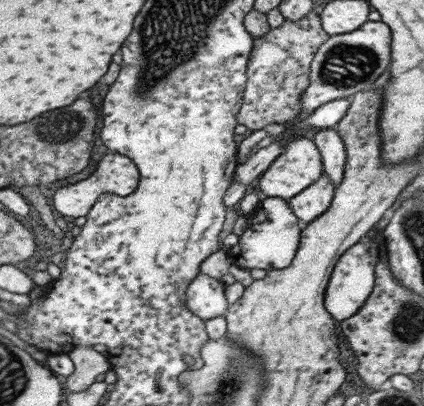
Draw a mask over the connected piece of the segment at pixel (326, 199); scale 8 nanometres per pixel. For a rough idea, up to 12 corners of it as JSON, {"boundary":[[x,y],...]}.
{"boundary":[[321,173],[311,186],[286,200],[303,226],[327,210],[334,186]]}

